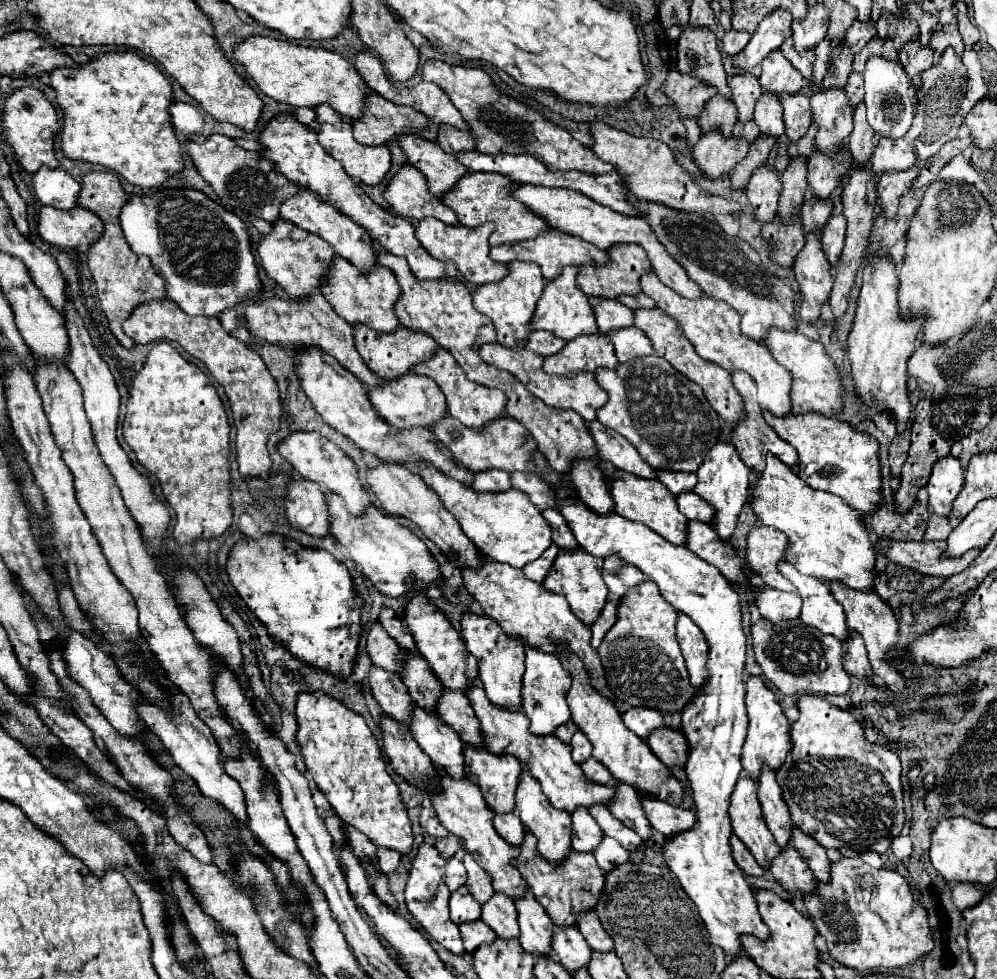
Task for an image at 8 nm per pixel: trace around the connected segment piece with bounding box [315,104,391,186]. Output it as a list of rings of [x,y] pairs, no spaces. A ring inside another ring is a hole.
[[[321,104],[315,108],[315,114],[317,114],[317,120],[321,124],[321,132],[317,134],[319,138],[319,144],[335,158],[343,164],[345,172],[351,176],[351,178],[361,178],[363,184],[369,184],[369,186],[375,186],[379,184],[385,174],[389,172],[391,168],[391,152],[387,146],[377,146],[377,148],[369,148],[369,146],[363,146],[359,144],[353,134],[351,134],[351,124],[347,120],[341,118],[341,114],[337,114],[333,108],[329,108],[327,104]]]

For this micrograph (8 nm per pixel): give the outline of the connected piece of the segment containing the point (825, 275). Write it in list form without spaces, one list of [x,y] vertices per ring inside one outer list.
[[[811,232],[805,236],[805,240],[807,242],[803,250],[795,256],[793,272],[805,296],[799,316],[805,322],[815,322],[821,314],[821,306],[829,300],[829,292],[833,288],[833,276],[831,276],[831,264],[821,248],[821,234]]]

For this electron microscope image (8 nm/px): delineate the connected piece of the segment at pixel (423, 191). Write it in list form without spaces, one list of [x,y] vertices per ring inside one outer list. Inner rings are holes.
[[[403,166],[389,182],[383,196],[399,216],[415,220],[433,216],[449,226],[459,222],[457,214],[429,192],[425,176],[415,166]]]

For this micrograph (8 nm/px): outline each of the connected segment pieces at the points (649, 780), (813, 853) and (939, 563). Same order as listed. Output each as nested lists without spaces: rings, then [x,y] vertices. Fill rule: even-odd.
[[[561,646],[559,658],[563,660],[563,666],[569,670],[569,674],[573,678],[573,686],[567,694],[567,704],[571,708],[573,722],[591,740],[593,756],[601,764],[605,764],[605,768],[611,772],[611,776],[617,782],[633,786],[643,796],[653,796],[653,798],[659,798],[669,804],[679,804],[683,798],[683,786],[679,784],[679,780],[671,774],[671,770],[665,764],[661,764],[661,760],[657,760],[657,756],[651,752],[647,742],[637,740],[637,736],[633,736],[633,732],[629,732],[629,728],[625,728],[621,716],[617,716],[617,710],[613,708],[613,704],[609,704],[609,700],[605,700],[603,696],[597,696],[597,692],[593,692],[593,688],[589,684],[589,676],[585,672],[581,660],[577,660],[577,656],[567,652],[565,646]]]
[[[793,828],[793,846],[801,854],[801,858],[809,864],[809,868],[813,868],[813,874],[817,876],[817,880],[829,882],[831,860],[827,858],[825,848],[821,848],[821,844],[817,844],[811,836],[803,836],[799,828]]]
[[[891,542],[887,548],[887,558],[927,576],[949,578],[963,572],[981,552],[981,548],[973,548],[959,558],[945,558],[945,548],[945,542]]]

